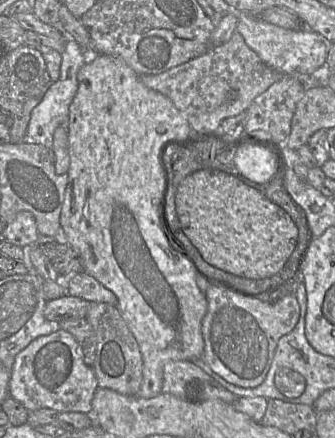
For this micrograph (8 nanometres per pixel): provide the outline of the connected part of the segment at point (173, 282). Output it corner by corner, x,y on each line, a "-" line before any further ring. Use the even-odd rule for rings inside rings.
87,53
87,62
79,70
77,80
78,89
69,108
67,123
70,168
60,215
60,224
64,230
66,241
81,255
84,271
117,296
116,307
137,340
143,358
143,382
137,395
145,399
150,399
162,392
163,370
167,362
176,360
192,361
195,358
202,358
204,352
202,321
208,310
208,302
205,292
202,292
196,283
198,269
192,260
182,252
178,244
170,244
166,240
158,224
158,210
164,184
161,162
162,151
168,143
171,145
189,146
195,143
197,139
193,136
195,131
172,101
160,92
146,87
142,83
140,76
125,62
116,57
96,53
88,56

